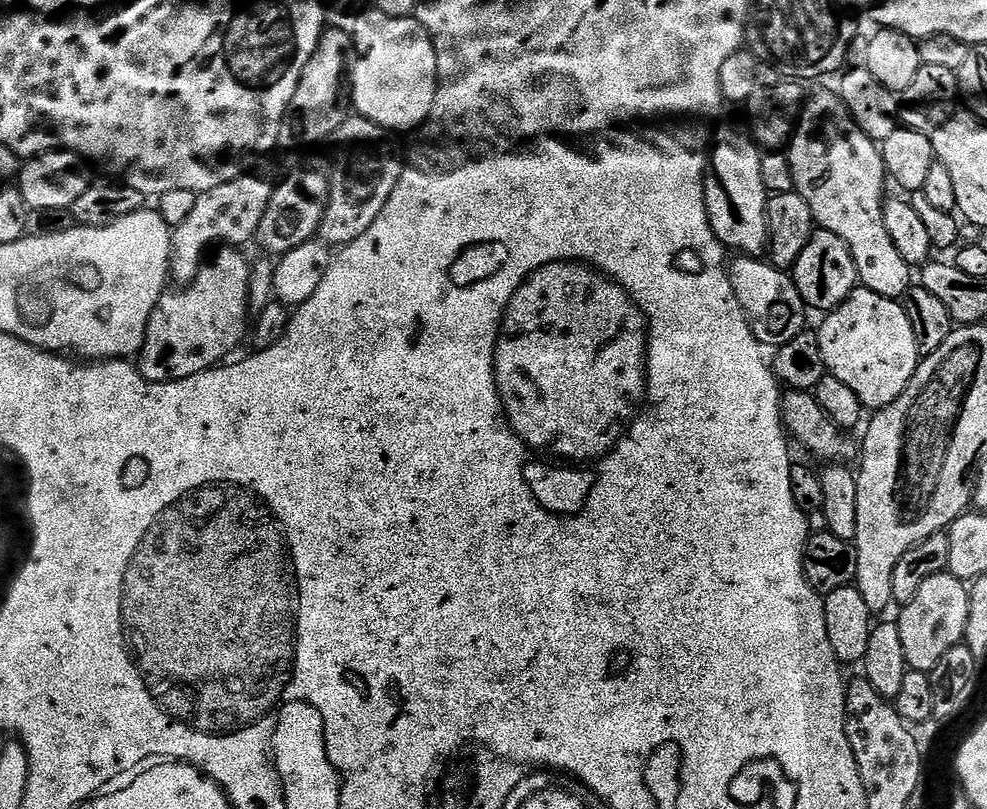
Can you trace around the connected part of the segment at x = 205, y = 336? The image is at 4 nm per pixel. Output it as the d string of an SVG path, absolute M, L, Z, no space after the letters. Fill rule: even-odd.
M224 246L217 252L220 253L212 261L209 259L201 263L198 274L189 284L177 287L177 292L165 291L164 297L150 314L144 344L138 353L138 367L144 379L150 382L174 382L190 378L194 374L202 374L206 370L223 365L231 357L228 355L239 346L240 339L243 336L245 339L250 328L250 264L249 261L244 261L244 256L240 253L243 251L235 247Z

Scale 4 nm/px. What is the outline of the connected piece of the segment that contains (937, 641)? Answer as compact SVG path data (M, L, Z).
M947 570L939 572L926 578L926 582L918 586L918 594L899 611L898 634L902 634L902 650L906 650L909 669L930 674L934 666L942 662L942 654L964 640L970 618L969 585Z

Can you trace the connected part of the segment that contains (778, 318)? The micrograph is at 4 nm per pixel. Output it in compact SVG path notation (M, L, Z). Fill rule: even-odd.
M740 254L735 259L736 261L731 261L728 270L730 286L746 314L746 322L757 342L765 349L775 350L798 338L798 334L806 328L806 305L802 294L798 294L798 286L792 281L791 275L785 269L775 268L764 258Z

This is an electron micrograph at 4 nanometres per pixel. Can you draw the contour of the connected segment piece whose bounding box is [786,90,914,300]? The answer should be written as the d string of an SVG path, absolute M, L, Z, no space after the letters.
M839 91L816 92L813 96L811 93L805 99L804 107L800 109L800 119L797 120L796 129L787 145L786 155L794 174L795 192L806 198L806 206L810 206L810 214L817 229L838 234L838 238L850 246L859 283L874 290L874 294L882 294L891 300L900 300L905 296L914 284L914 268L905 262L902 254L898 254L894 242L890 242L890 234L886 234L884 159L880 157L877 141L871 140L846 110Z

